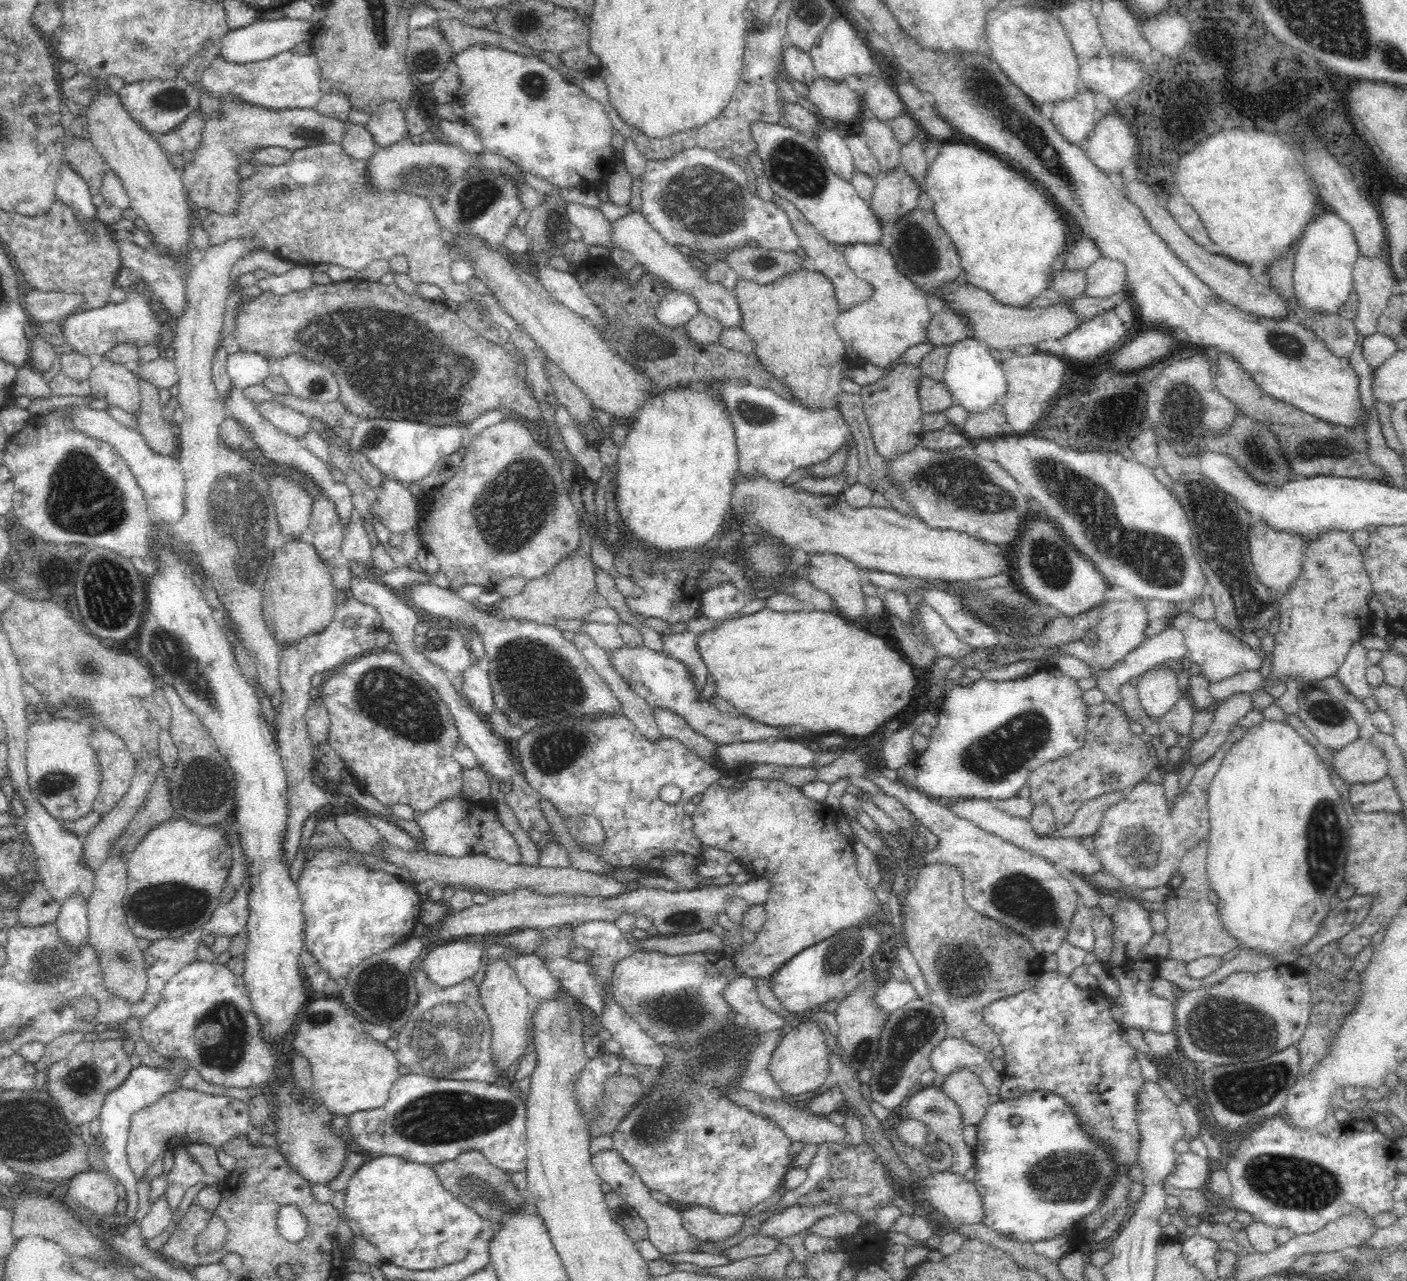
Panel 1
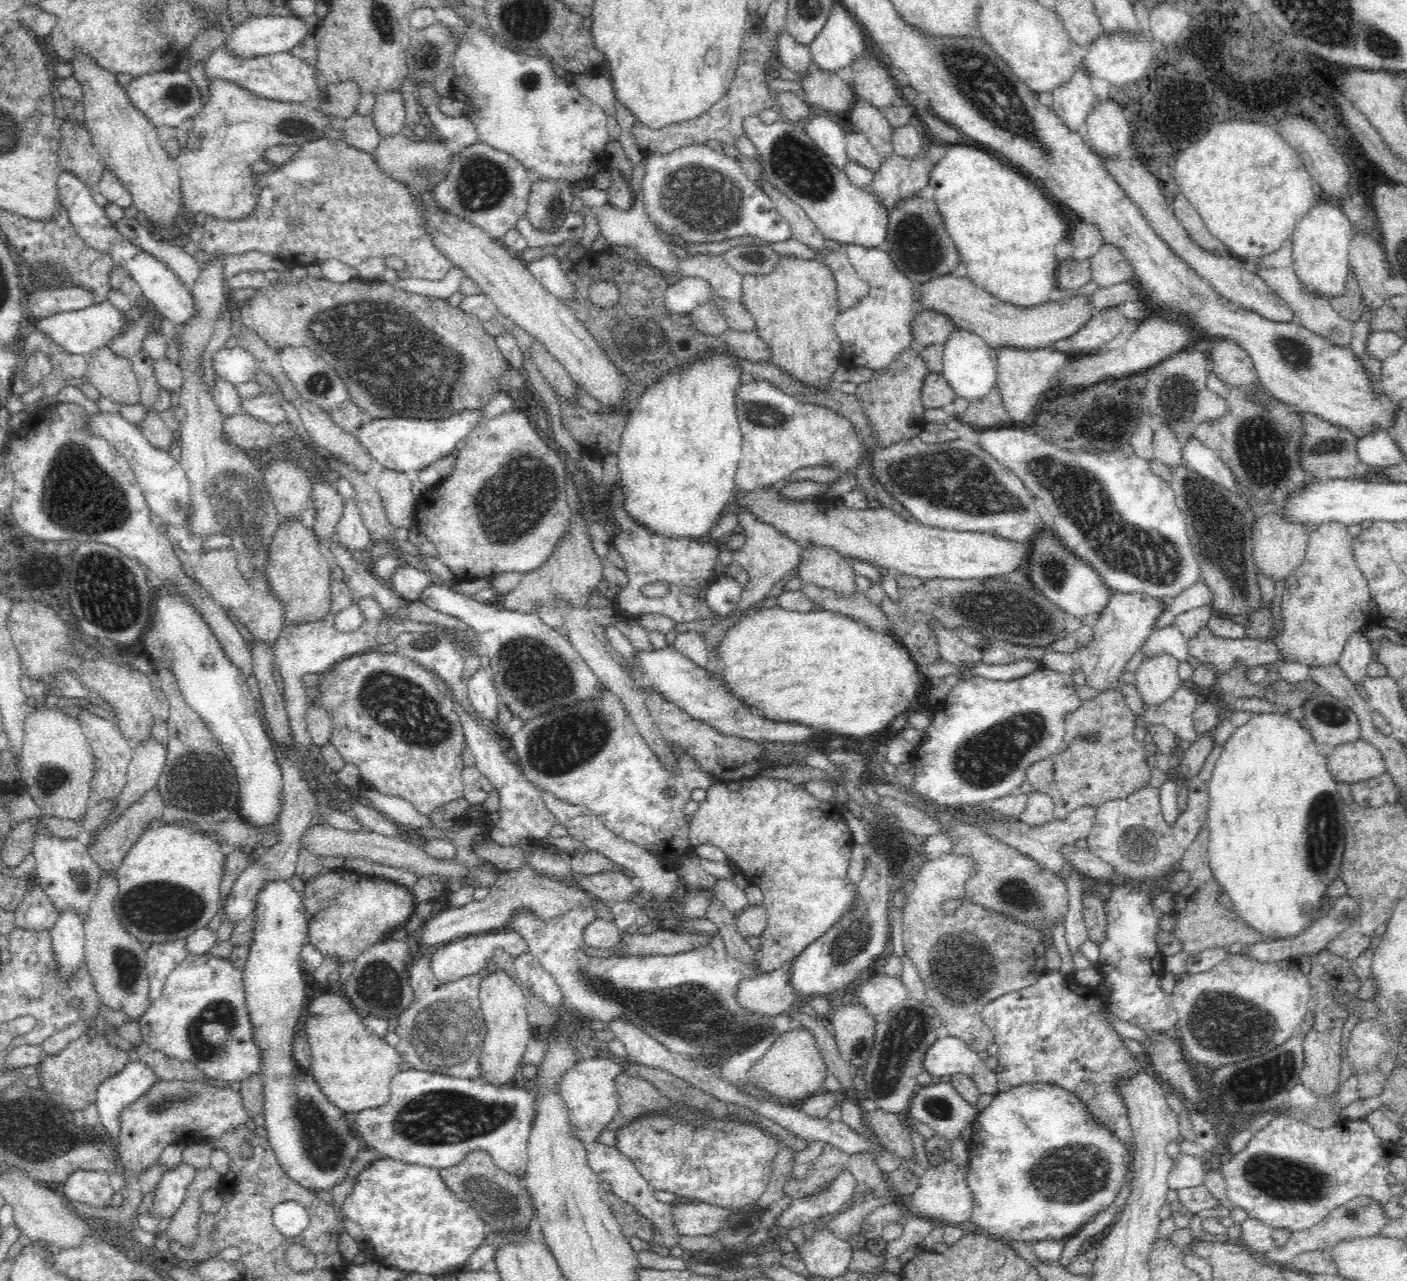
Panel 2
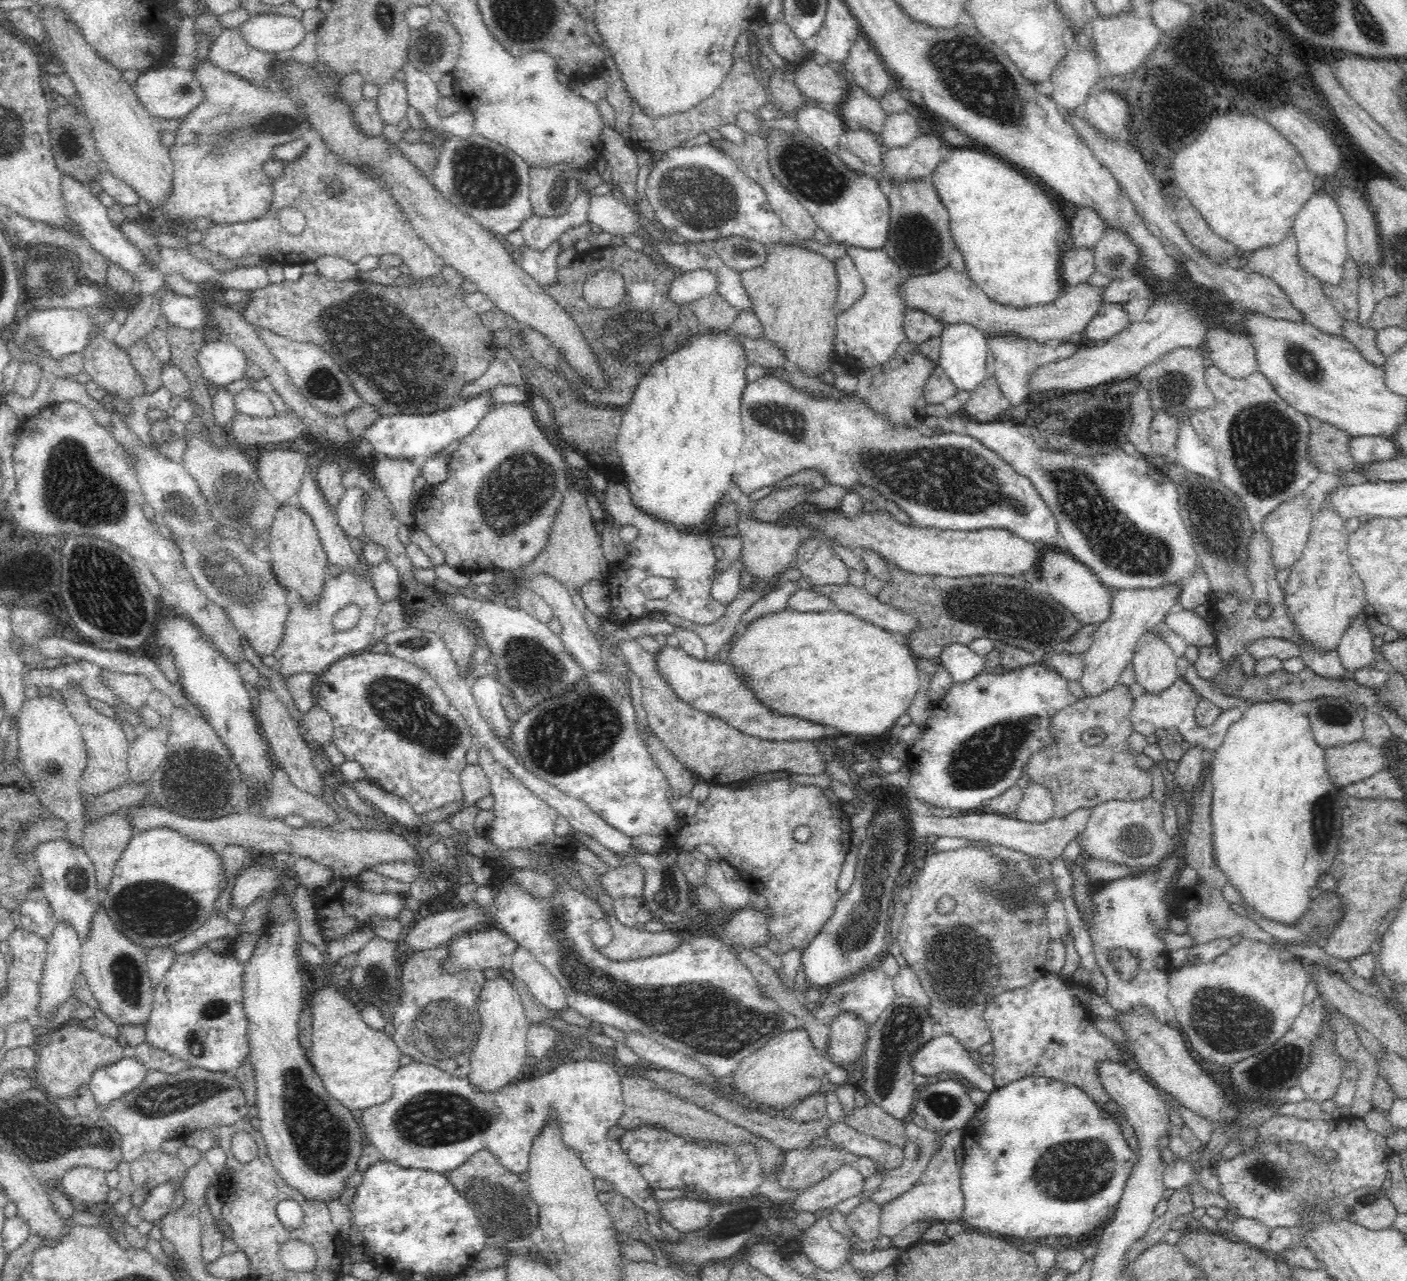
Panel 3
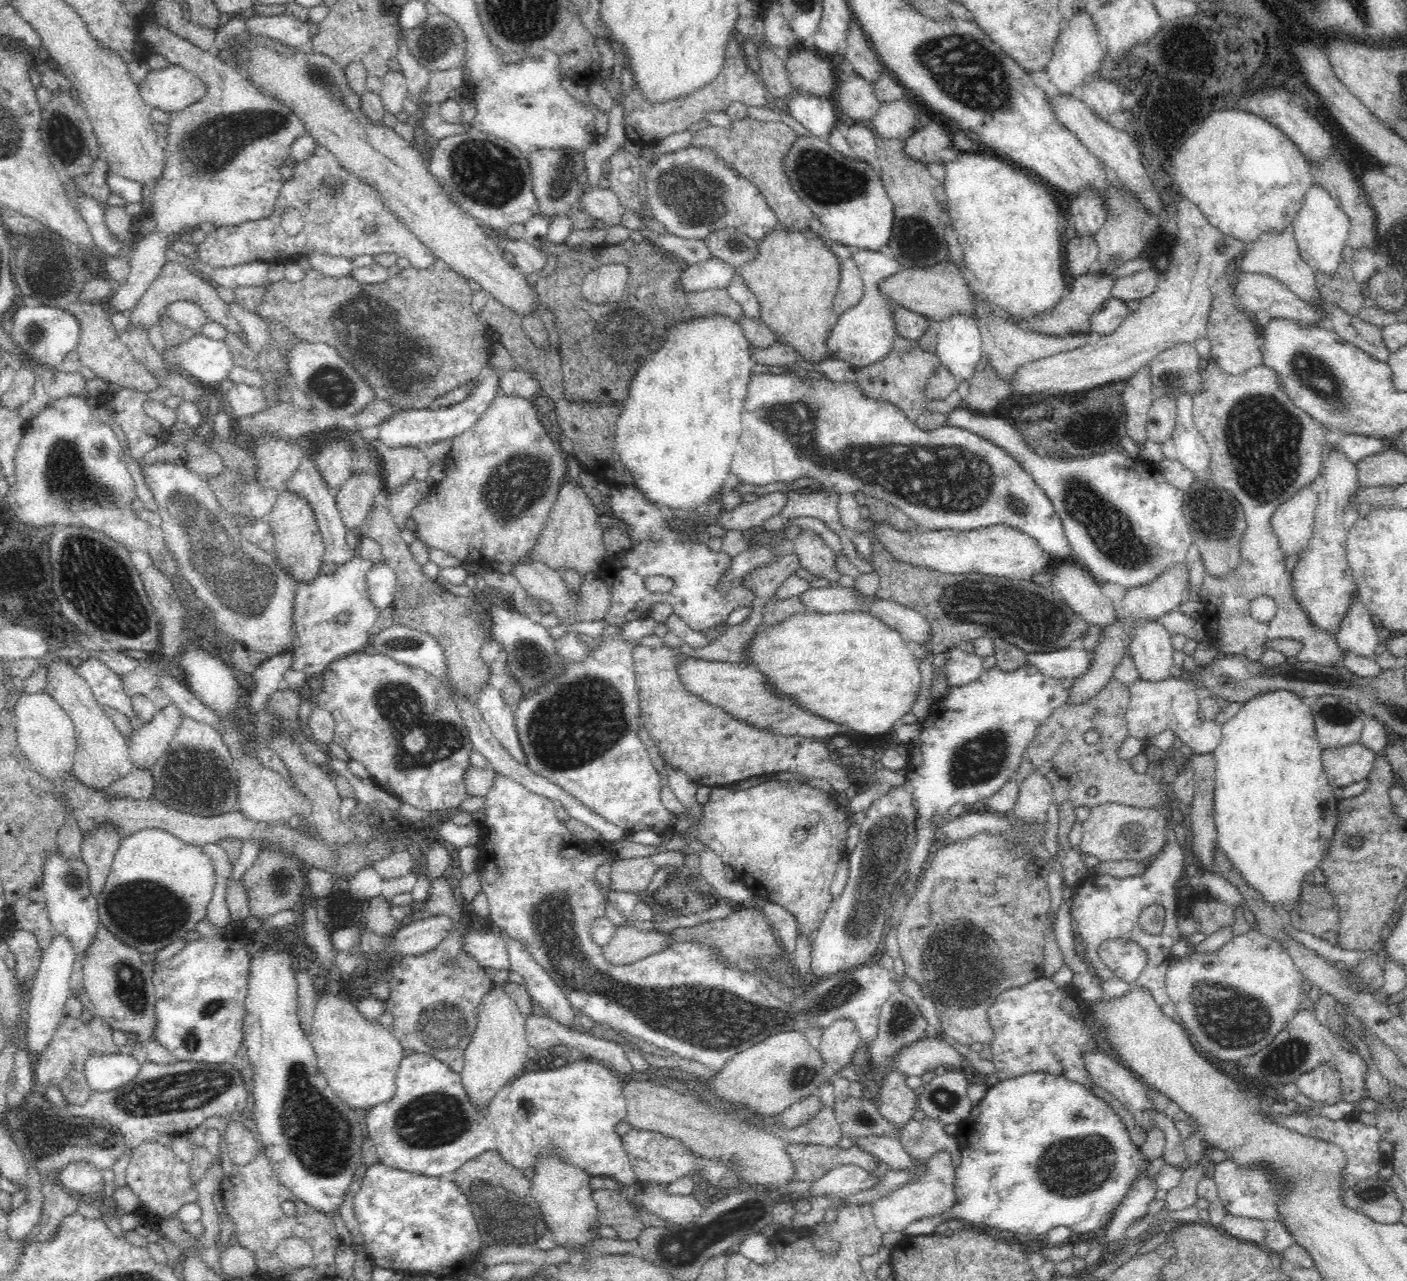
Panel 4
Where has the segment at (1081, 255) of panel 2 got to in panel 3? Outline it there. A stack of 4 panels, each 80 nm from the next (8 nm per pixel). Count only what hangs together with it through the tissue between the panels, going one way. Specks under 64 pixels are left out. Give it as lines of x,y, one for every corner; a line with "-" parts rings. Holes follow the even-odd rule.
1087,206
1073,209
1072,222
1067,222
1066,231
1072,236
1074,249
1095,249
1105,234
1104,221
1098,213

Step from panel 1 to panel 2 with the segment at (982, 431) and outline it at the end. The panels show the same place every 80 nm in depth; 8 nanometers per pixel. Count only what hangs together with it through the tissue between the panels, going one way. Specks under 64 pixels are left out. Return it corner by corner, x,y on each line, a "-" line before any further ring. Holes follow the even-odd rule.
998,386
992,388
986,398
970,402
964,416
961,416
961,422
975,430
1011,426
1012,422

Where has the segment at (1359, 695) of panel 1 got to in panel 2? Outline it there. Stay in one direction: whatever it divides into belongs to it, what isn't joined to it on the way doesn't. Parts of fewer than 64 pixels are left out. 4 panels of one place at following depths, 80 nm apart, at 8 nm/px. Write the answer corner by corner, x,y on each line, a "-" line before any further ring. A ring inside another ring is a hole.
1356,630
1346,640
1338,665
1354,686
1360,686
1367,674
1368,664
1373,662
1373,655
1372,641
1366,637
1363,630

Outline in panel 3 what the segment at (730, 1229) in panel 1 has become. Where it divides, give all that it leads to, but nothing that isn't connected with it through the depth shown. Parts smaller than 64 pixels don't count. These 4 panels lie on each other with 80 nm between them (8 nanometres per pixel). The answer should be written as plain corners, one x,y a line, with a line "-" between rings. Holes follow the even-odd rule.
686,1197
657,1202
661,1204
663,1219
680,1233
692,1233
704,1229
709,1224
715,1208
712,1204
689,1200

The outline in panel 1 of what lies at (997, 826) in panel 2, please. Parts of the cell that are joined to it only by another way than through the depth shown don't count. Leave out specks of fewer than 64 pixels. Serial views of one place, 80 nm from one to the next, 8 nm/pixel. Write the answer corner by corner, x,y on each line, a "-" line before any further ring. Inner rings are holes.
1114,792
1112,794
1102,794
1098,798
1090,802
1083,804
1072,816
1072,822
1066,826
1057,826
1054,830
1054,834
1038,834
1040,837
1054,837
1054,838
1067,838
1075,839
1076,836
1092,835
1098,828
1100,828
1100,822
1102,822
1102,816
1104,816
1104,810
1112,806
1112,804
1120,803
1126,796
1127,792

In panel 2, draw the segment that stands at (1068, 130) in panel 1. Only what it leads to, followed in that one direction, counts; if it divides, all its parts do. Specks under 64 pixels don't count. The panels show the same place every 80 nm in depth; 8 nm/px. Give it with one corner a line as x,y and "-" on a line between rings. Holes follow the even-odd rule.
1077,68
1067,84
1060,84
1048,98
1040,96
1042,104
1048,104
1063,120
1068,130
1084,134
1086,118
1098,101
1091,89
1091,76

